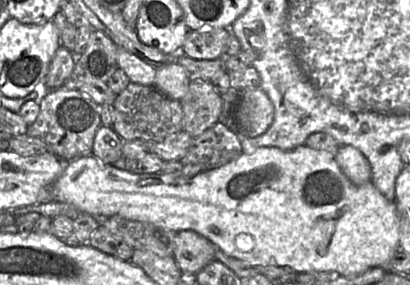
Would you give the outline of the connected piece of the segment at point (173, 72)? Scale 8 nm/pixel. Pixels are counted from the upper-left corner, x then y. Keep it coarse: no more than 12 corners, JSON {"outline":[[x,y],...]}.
{"outline":[[176,61],[156,68],[154,86],[172,99],[186,94],[189,82]]}

